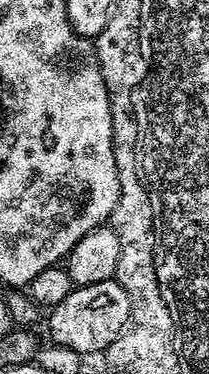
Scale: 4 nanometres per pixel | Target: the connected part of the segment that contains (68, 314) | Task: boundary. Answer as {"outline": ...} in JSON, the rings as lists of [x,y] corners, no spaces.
{"outline":[[[116,278],[99,281],[95,285],[87,285],[86,287],[74,286],[73,291],[67,293],[67,297],[63,297],[63,301],[59,301],[59,305],[55,305],[48,312],[47,323],[48,319],[50,340],[53,343],[63,345],[67,349],[75,349],[83,357],[89,357],[96,351],[105,353],[129,326],[129,298],[123,285],[117,282]]]}

